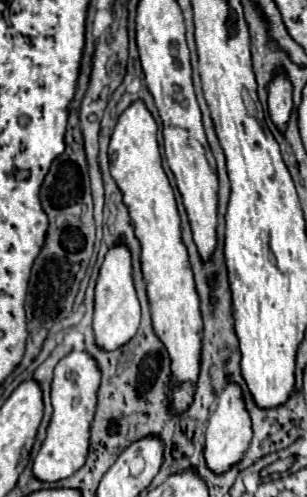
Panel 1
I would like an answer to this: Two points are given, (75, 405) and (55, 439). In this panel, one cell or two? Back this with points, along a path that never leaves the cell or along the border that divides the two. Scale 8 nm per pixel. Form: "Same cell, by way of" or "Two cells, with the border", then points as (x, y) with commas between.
Same cell, by way of (72, 417)

